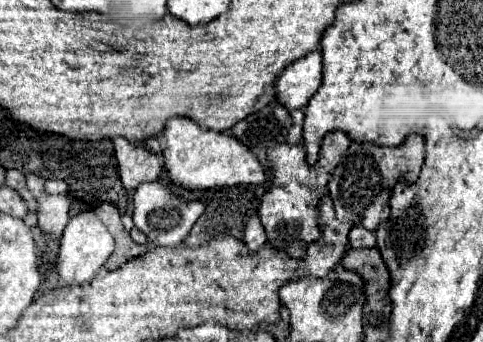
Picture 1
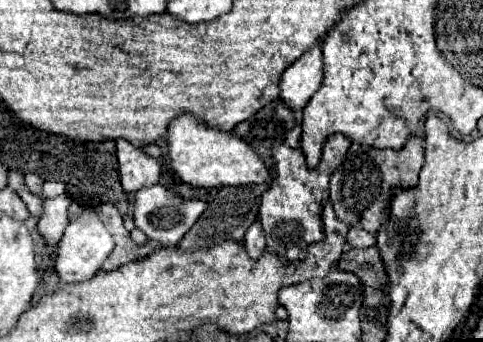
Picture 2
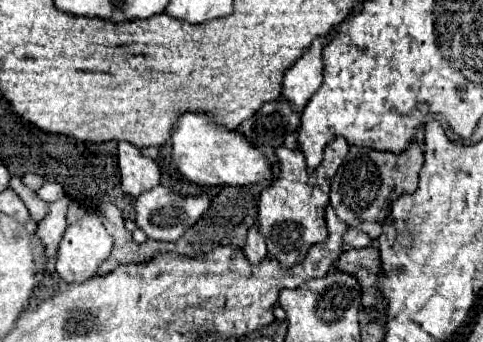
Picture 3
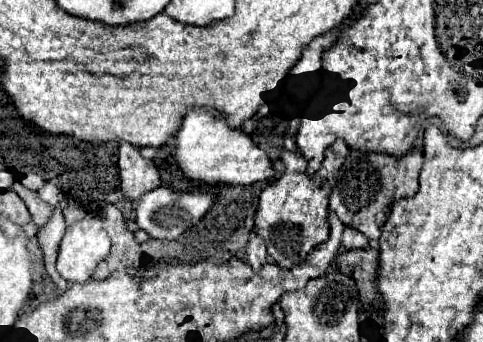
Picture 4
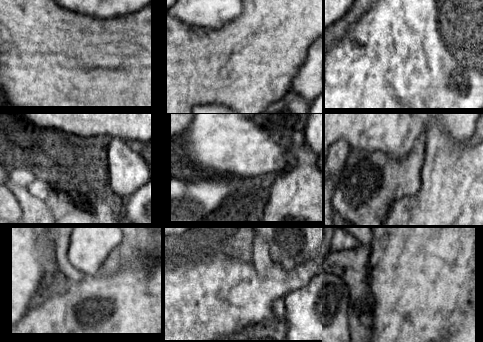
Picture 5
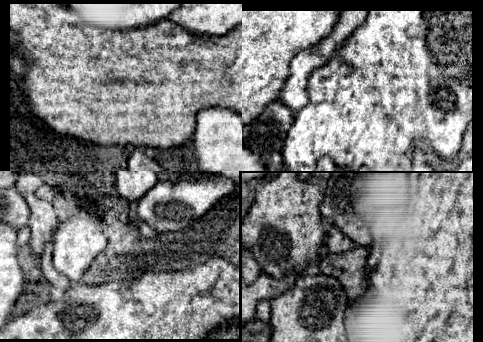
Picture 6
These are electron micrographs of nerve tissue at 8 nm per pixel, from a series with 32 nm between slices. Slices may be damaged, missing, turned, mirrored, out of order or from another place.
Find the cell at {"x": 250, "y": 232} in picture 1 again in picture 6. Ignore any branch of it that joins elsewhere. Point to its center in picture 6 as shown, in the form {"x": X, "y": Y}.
{"x": 250, "y": 268}

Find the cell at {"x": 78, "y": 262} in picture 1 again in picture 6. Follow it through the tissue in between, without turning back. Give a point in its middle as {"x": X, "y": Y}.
{"x": 79, "y": 239}

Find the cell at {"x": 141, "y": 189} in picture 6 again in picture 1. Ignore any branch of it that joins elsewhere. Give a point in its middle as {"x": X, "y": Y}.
{"x": 138, "y": 165}

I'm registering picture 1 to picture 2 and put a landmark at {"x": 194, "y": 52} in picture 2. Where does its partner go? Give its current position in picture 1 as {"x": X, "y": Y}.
{"x": 194, "y": 52}

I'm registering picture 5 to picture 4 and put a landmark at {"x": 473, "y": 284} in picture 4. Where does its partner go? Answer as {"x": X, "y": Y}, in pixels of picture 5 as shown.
{"x": 464, "y": 284}

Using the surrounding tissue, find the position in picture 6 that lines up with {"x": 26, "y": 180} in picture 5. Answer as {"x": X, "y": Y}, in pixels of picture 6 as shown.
{"x": 33, "y": 182}

